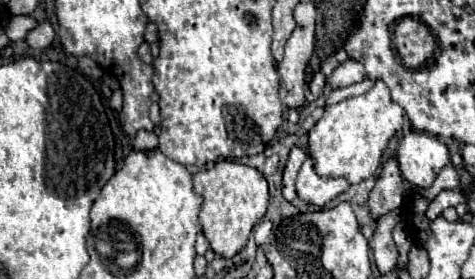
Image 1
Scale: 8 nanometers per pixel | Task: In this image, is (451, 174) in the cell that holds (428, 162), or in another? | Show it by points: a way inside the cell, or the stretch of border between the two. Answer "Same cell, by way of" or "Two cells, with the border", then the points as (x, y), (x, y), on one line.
Two cells, with the border (412, 188), (419, 188), (419, 190), (427, 189), (434, 182), (436, 175), (446, 165), (451, 163)

